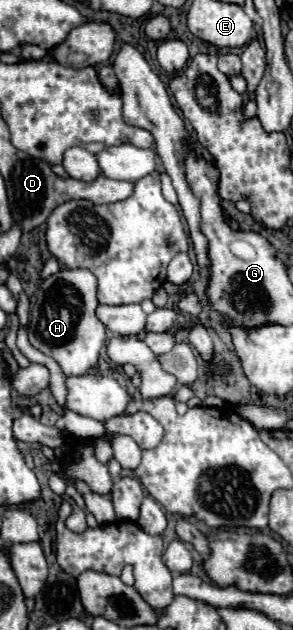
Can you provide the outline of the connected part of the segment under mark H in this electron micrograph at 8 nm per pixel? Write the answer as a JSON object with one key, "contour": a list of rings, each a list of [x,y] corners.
{"contour":[[[62,269],[42,281],[42,293],[36,293],[28,339],[32,347],[58,361],[64,375],[84,375],[98,363],[100,349],[106,343],[106,327],[96,317],[98,279],[88,269]]]}

